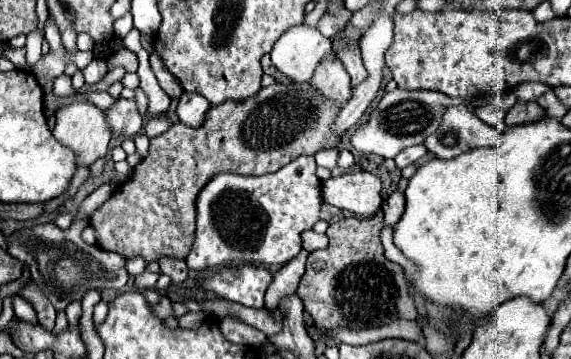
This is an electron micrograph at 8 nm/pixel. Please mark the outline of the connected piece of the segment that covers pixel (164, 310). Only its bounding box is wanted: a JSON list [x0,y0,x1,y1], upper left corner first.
[152,295,174,319]

